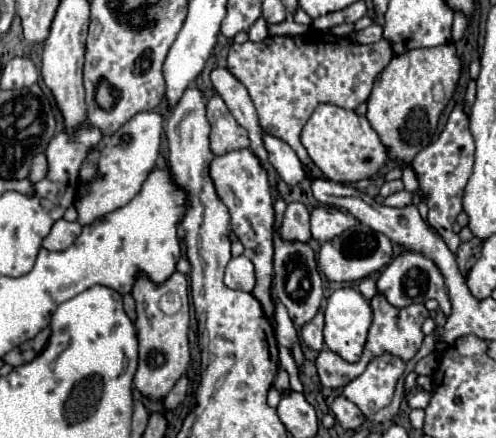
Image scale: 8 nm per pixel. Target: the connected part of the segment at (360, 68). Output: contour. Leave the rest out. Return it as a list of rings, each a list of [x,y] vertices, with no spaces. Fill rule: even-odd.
[[[309,31],[297,37],[269,35],[259,43],[233,43],[227,55],[227,69],[249,91],[263,131],[285,141],[309,169],[311,179],[327,179],[299,141],[303,125],[321,103],[333,103],[343,109],[355,109],[365,103],[377,75],[387,67],[391,57],[393,51],[385,39],[361,45],[347,37]]]

